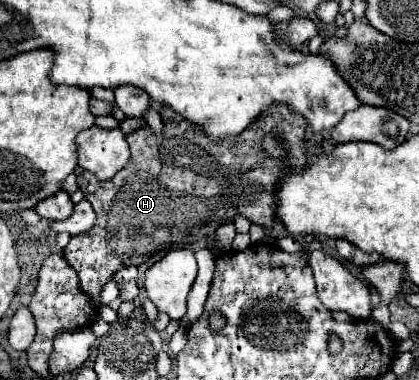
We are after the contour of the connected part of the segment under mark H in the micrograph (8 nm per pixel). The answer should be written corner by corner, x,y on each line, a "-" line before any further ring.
274,103
260,115
246,131
236,135
234,139
214,143
208,139
206,131
202,127
190,123
188,119
182,119
176,111
170,111
170,107
160,109
164,129
162,133
154,133
148,125
140,127
138,131
132,131
126,135
126,141
130,145
130,163
114,179
100,181
96,175
88,171
80,171
76,177
78,189
84,193
84,197
92,203
92,209
96,213
94,227
82,235
76,235
70,239
70,243
64,249
64,259
78,271
78,279
82,283
82,291
90,297
98,297
102,291
102,285
112,281
114,273
128,265
142,265
150,259
160,259
160,255
166,255
174,247
184,247
194,241
200,241
208,235
212,235
220,225
230,223
232,217
240,211
248,221
270,227
274,221
274,187
280,181
280,175
284,173
284,161
268,159
260,151
260,141
266,133
278,133
286,139
286,147
290,151
286,163
294,169
302,169
302,165
308,161
306,153
306,119
302,115
294,115
290,107
284,103

